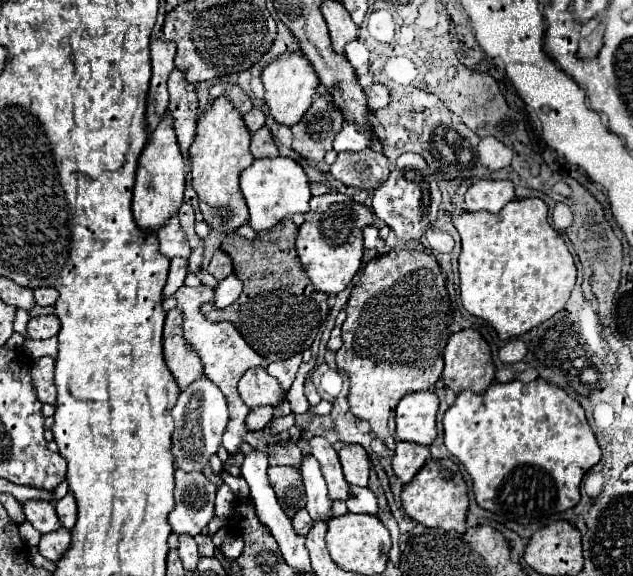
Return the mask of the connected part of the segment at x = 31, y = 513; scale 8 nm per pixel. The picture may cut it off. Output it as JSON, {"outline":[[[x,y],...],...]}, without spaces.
{"outline":[[[32,500],[32,502],[24,502],[22,504],[24,516],[26,520],[42,534],[58,530],[60,528],[60,520],[56,516],[54,504],[48,500]]]}

